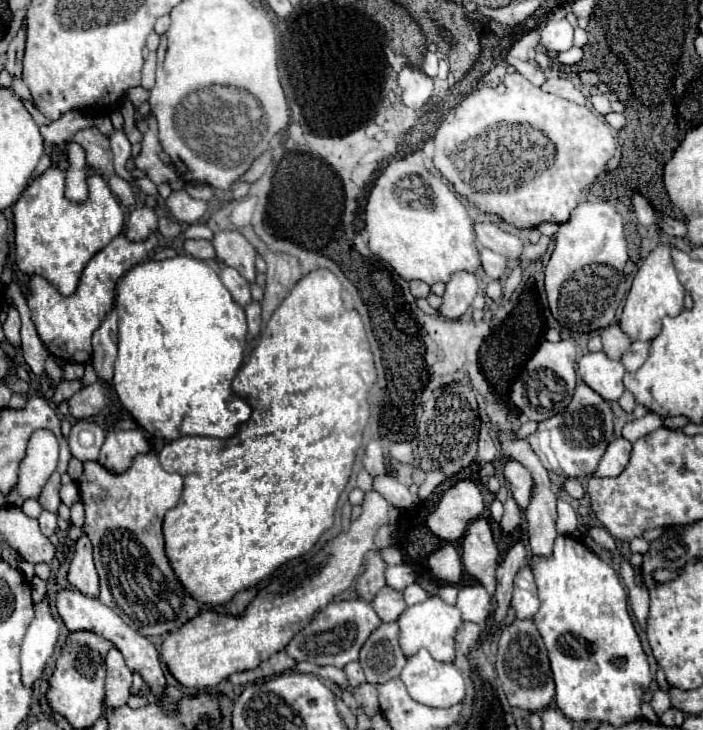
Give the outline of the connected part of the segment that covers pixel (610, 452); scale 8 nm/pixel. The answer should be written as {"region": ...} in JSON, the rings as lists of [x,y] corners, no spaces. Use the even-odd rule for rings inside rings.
{"region":[[[614,439],[606,453],[602,455],[600,463],[598,463],[598,469],[594,471],[594,477],[618,477],[628,461],[630,461],[630,453],[632,453],[632,443],[626,441],[626,439]]]}

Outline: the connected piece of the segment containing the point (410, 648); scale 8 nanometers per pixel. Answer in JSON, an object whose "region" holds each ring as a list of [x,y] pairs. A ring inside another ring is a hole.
{"region":[[[438,595],[428,597],[422,603],[416,603],[412,607],[408,607],[400,617],[400,647],[404,651],[404,655],[414,655],[418,649],[428,649],[430,655],[436,661],[442,663],[454,663],[456,659],[456,633],[462,629],[464,619],[462,613],[458,613],[458,609],[454,605],[444,603]]]}

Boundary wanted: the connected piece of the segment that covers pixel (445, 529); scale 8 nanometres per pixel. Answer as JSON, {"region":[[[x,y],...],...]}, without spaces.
{"region":[[[462,479],[442,495],[436,511],[428,515],[426,525],[442,541],[456,541],[464,535],[468,523],[478,519],[482,511],[484,497],[477,483]]]}

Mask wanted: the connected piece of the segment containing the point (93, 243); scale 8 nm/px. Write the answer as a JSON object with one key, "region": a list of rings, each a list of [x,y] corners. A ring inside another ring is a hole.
{"region":[[[50,167],[36,177],[14,203],[16,265],[28,275],[42,275],[60,295],[72,295],[76,291],[86,263],[118,237],[124,227],[124,213],[100,175],[88,177],[88,191],[90,195],[86,203],[70,203],[64,197],[64,171]]]}

